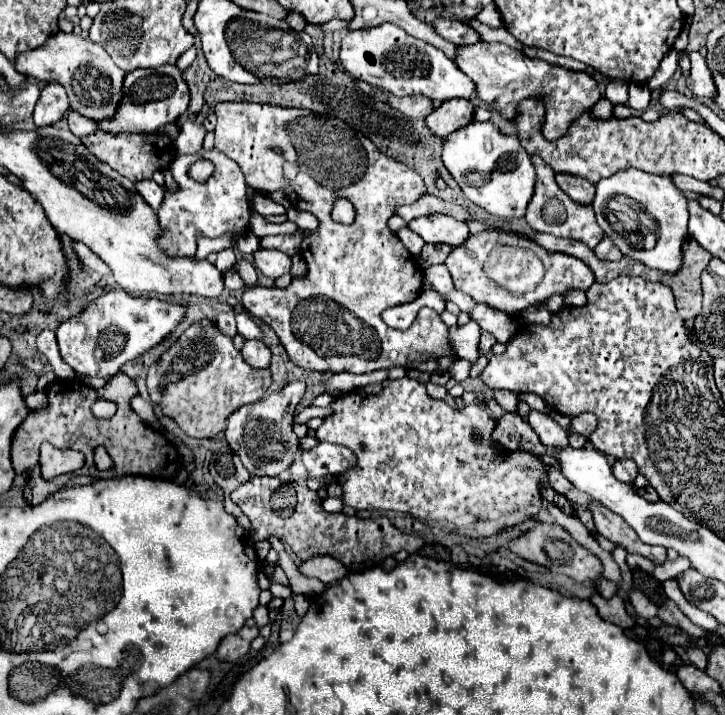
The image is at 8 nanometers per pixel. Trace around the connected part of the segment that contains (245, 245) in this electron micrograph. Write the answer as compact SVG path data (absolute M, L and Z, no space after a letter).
M246 232L244 236L240 236L238 246L240 246L240 250L242 250L242 252L252 254L252 252L260 250L260 236L256 236L256 234L252 234L252 232Z

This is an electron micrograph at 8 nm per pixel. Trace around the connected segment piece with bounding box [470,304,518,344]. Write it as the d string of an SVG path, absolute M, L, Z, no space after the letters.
M478 304L470 317L480 324L482 330L492 334L502 344L506 344L517 331L518 323L514 316L492 310L486 304Z

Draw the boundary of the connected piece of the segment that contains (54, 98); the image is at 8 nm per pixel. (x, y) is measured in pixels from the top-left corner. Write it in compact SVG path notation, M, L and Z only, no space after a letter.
M46 82L42 86L38 104L34 108L34 122L36 126L50 126L58 122L68 108L70 108L70 102L64 86L56 82Z

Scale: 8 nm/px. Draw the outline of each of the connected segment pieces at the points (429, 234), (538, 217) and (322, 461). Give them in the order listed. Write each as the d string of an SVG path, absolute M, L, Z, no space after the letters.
M444 214L418 216L408 222L408 228L416 232L424 242L432 244L464 244L464 240L470 236L466 222L458 222Z
M532 156L532 162L536 166L538 178L536 178L536 192L534 192L534 196L528 204L528 212L526 212L526 222L530 224L530 228L534 232L546 232L546 234L554 234L560 238L580 240L588 248L594 248L604 238L604 232L598 226L592 208L580 206L568 194L564 194L554 180L554 170L548 164L544 164L544 160L540 160L538 156Z
M320 442L318 446L304 450L302 462L306 464L310 478L338 476L356 466L356 454L340 444Z

